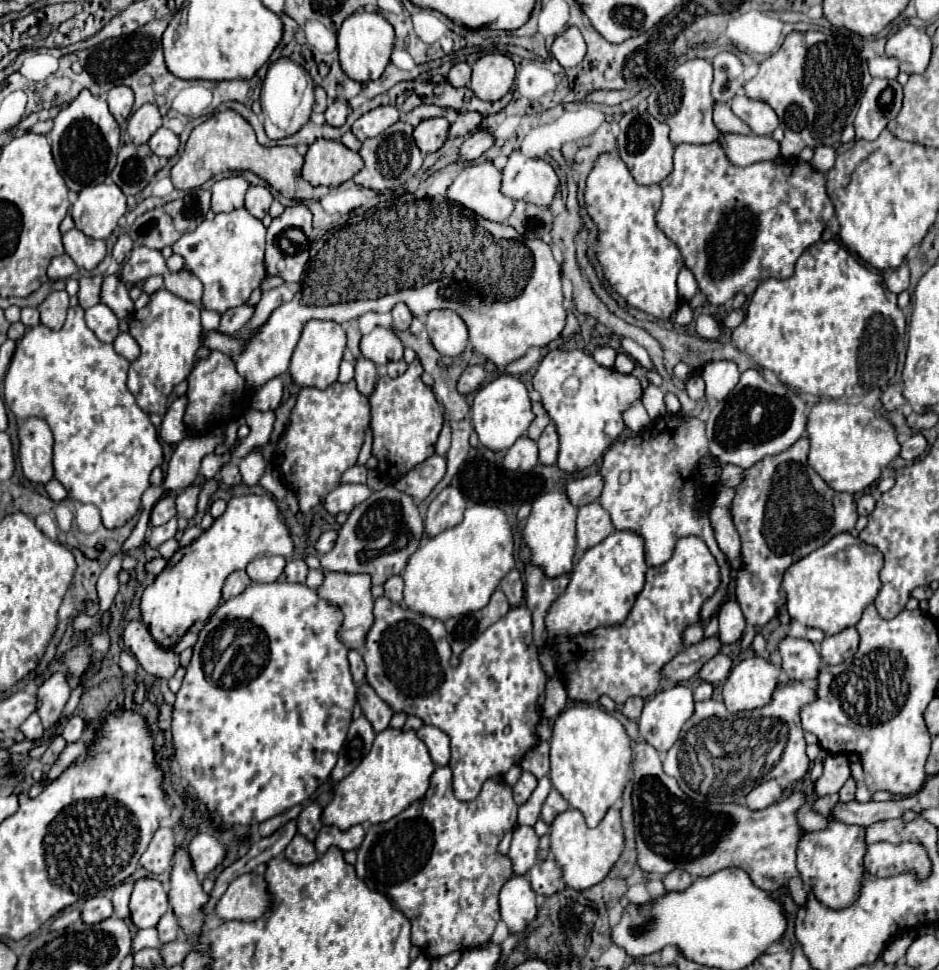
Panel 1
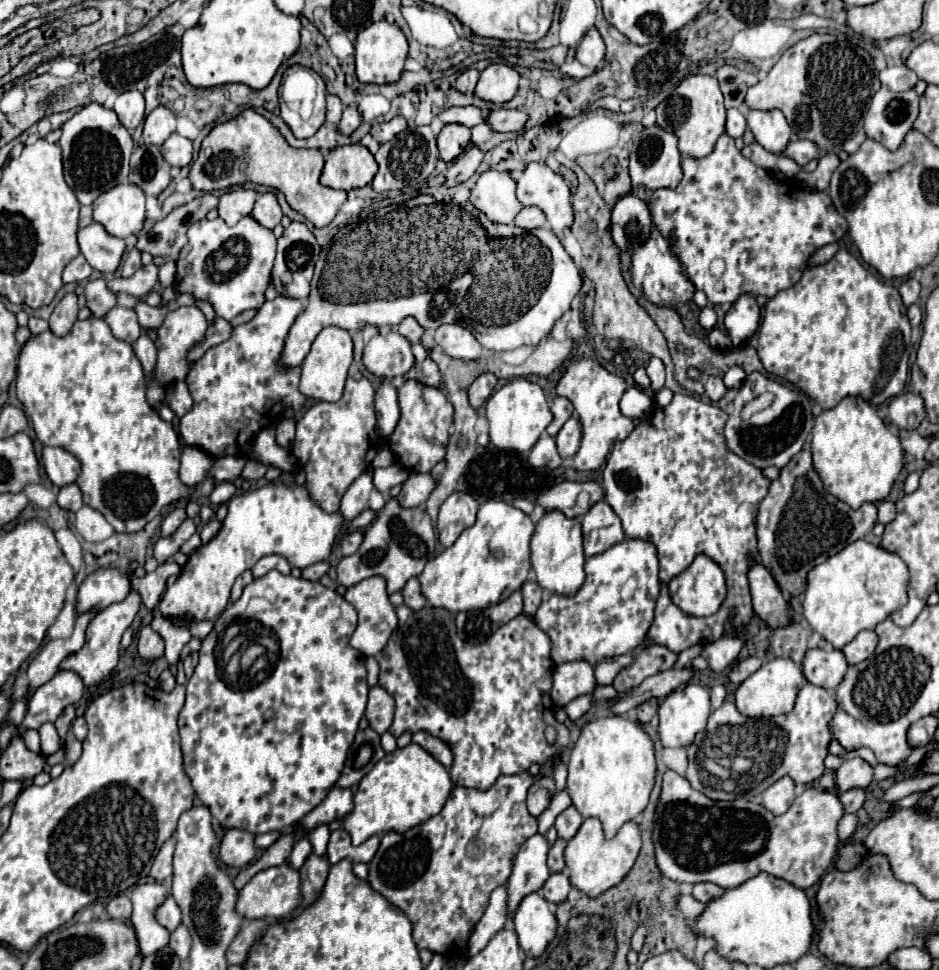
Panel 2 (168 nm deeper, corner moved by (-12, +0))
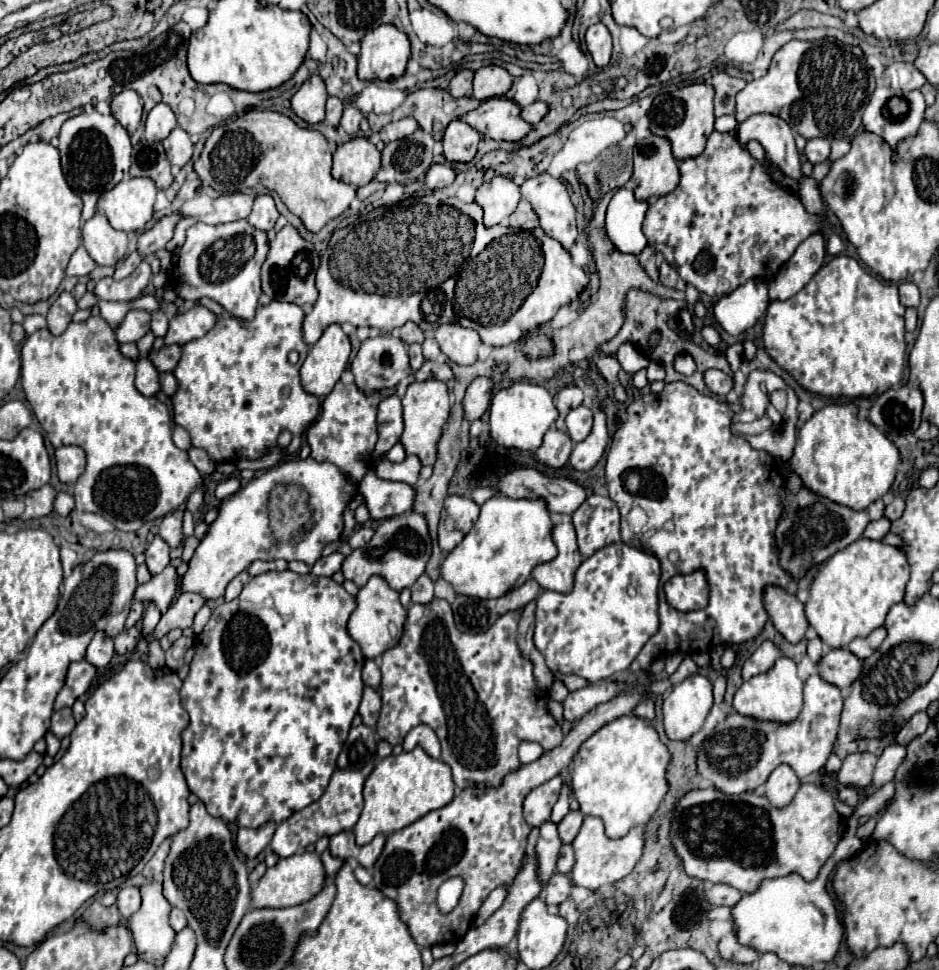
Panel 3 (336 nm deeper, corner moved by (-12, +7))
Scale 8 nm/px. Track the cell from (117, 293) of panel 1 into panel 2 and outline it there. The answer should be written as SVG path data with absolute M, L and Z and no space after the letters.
M138 301L136 307L134 307L134 311L138 315L138 323L144 329L156 329L156 327L160 327L164 315L168 313L168 307L150 307L148 303Z

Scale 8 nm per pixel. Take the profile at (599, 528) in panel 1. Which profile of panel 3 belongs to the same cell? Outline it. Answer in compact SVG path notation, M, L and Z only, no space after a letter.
M590 494L572 514L572 524L584 558L608 544L620 542L620 512L606 496Z

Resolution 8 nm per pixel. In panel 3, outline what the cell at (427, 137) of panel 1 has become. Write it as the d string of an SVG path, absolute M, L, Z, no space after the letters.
M454 120L448 124L442 138L444 156L448 162L470 162L476 156L478 142L480 134L470 124L464 120Z

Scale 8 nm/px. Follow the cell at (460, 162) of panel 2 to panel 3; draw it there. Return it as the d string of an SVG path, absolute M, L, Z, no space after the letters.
M434 164L430 166L430 170L424 176L424 188L426 190L436 190L436 188L444 188L448 184L452 184L456 178L456 172L444 164Z

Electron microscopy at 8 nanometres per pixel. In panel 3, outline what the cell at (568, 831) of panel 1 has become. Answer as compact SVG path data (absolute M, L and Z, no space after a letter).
M586 816L578 836L572 842L572 848L576 854L576 864L572 870L574 884L588 888L592 892L596 892L602 886L612 886L614 882L618 882L620 878L624 878L626 874L630 874L634 870L636 862L642 856L642 844L644 844L644 828L632 828L632 832L628 832L628 836L624 836L620 840L612 840L604 834L604 824L600 818Z

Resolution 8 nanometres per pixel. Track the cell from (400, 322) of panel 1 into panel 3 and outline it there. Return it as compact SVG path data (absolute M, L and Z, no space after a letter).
M406 322L396 334L406 344L422 344L424 342L424 332L416 324L412 324L412 322Z

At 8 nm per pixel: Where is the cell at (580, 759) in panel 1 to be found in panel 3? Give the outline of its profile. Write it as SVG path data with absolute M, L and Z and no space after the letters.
M632 714L620 716L620 720L614 720L612 724L606 724L596 734L592 734L574 756L572 788L576 800L580 802L580 812L586 816L602 818L608 838L622 838L630 832L630 828L646 826L668 792L668 782L666 782L668 762L670 762L670 752L660 742L658 732L650 724L646 724L644 720Z

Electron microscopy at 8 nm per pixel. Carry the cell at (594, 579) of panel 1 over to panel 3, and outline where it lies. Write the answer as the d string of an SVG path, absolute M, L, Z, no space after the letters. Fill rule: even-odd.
M624 542L606 546L586 558L576 570L574 590L568 594L560 592L542 592L536 598L536 628L534 628L534 646L546 660L546 666L552 672L576 674L588 682L598 682L610 678L618 672L630 668L632 660L638 656L642 646L658 632L658 580L660 580L660 562L646 554L640 548L630 548ZM634 584L636 596L628 596L626 588Z

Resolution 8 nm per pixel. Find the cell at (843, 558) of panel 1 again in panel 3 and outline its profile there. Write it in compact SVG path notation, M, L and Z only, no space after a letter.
M860 538L824 562L810 586L806 618L830 648L846 648L854 638L864 638L884 624L888 610L904 598L908 560L896 546Z

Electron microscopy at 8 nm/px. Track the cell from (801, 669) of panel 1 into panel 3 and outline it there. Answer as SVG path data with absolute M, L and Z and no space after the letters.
M848 648L830 650L818 662L818 672L824 680L838 688L850 686L862 672L862 660L856 658Z

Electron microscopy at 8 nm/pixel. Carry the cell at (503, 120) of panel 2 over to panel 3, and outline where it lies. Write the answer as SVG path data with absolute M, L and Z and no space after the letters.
M534 102L532 106L522 108L522 116L524 116L524 120L528 120L530 124L538 124L546 114L548 114L548 104L546 104L546 102Z

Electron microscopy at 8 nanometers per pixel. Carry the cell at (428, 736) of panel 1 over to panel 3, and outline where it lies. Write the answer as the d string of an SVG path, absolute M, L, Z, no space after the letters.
M418 724L416 728L412 728L404 742L402 742L402 750L404 752L410 752L414 750L416 746L422 746L424 752L432 758L440 758L440 742L438 742L438 736L432 728L428 728L426 724Z

